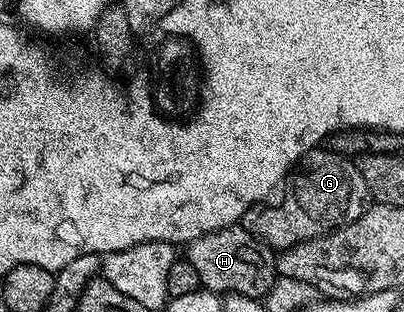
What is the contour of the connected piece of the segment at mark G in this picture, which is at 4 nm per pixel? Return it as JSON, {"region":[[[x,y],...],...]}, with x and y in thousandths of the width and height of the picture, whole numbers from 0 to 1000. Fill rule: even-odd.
{"region":[[[782,478],[765,487],[752,510],[743,510],[720,558],[710,564],[708,599],[710,615],[700,625],[700,651],[686,654],[683,663],[661,663],[671,657],[619,663],[597,705],[597,721],[619,753],[636,760],[673,798],[723,792],[738,779],[812,753],[837,728],[884,708],[884,696],[901,689],[913,660],[913,615],[903,593],[903,567],[889,548],[886,519],[876,506],[869,513],[869,503],[856,494],[817,478]]]}

